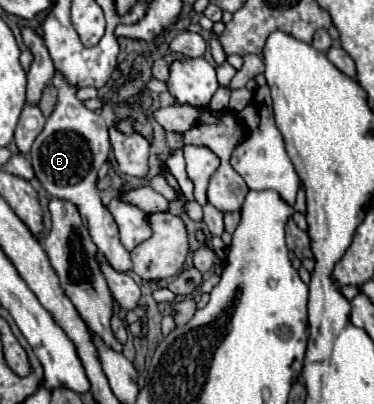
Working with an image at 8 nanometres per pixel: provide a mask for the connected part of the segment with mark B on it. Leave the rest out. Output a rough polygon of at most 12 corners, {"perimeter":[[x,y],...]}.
{"perimeter":[[55,74],[59,100],[31,146],[51,196],[75,200],[99,252],[133,268],[101,204],[107,124]]}

